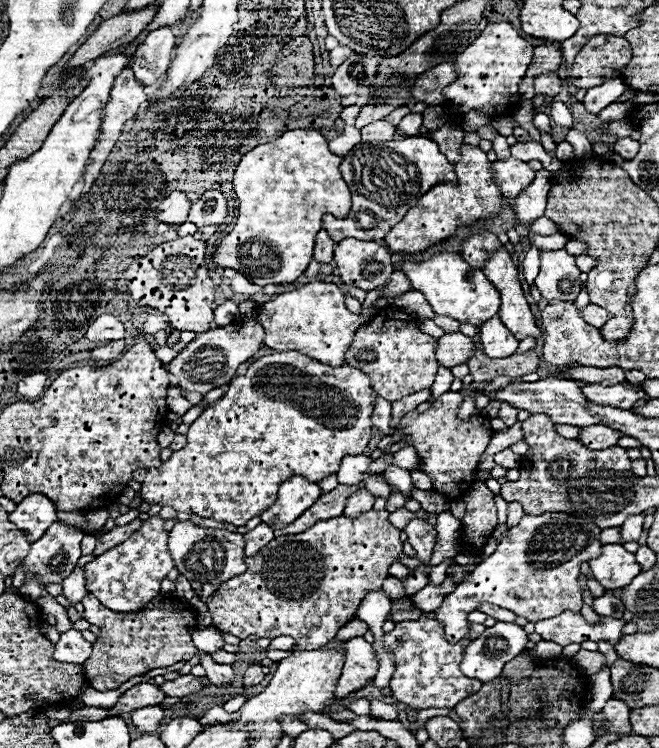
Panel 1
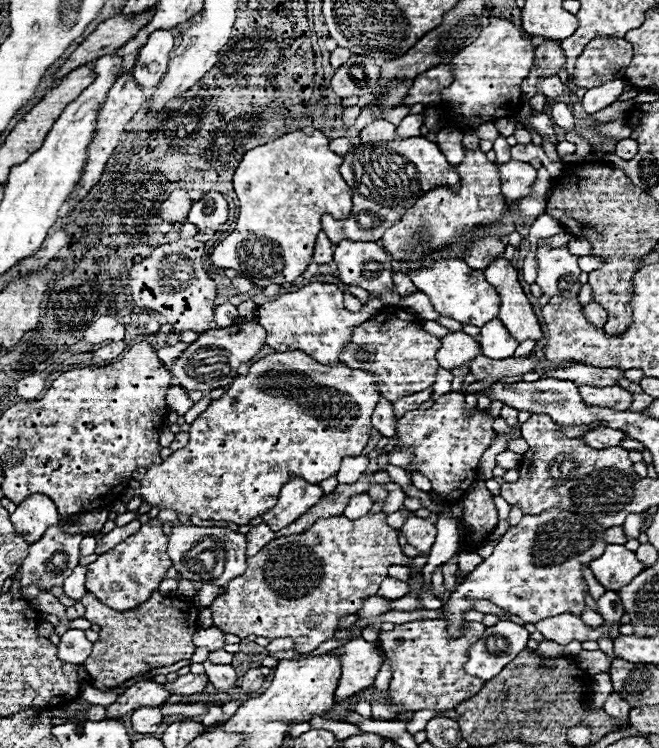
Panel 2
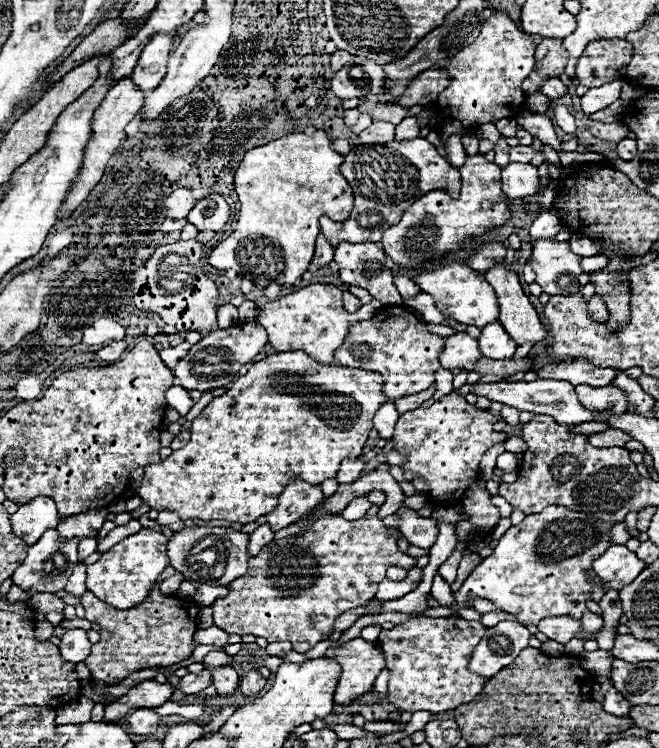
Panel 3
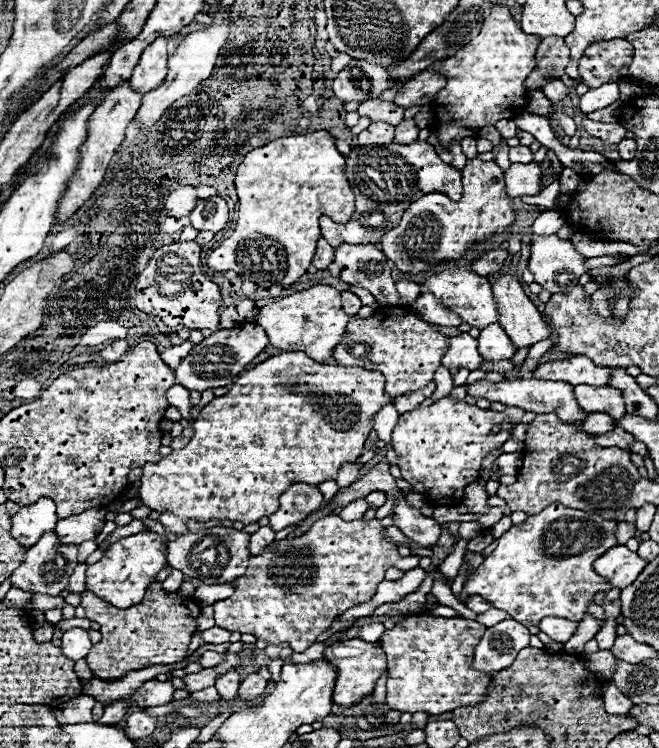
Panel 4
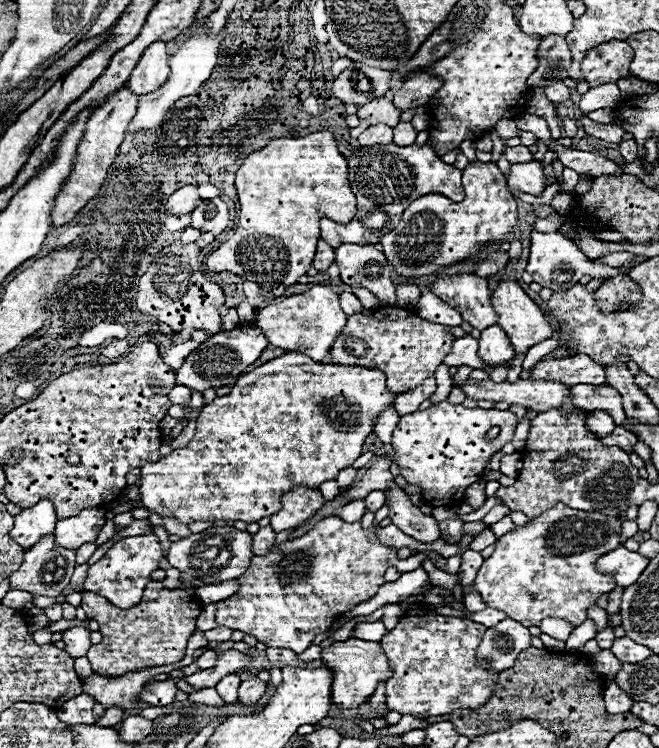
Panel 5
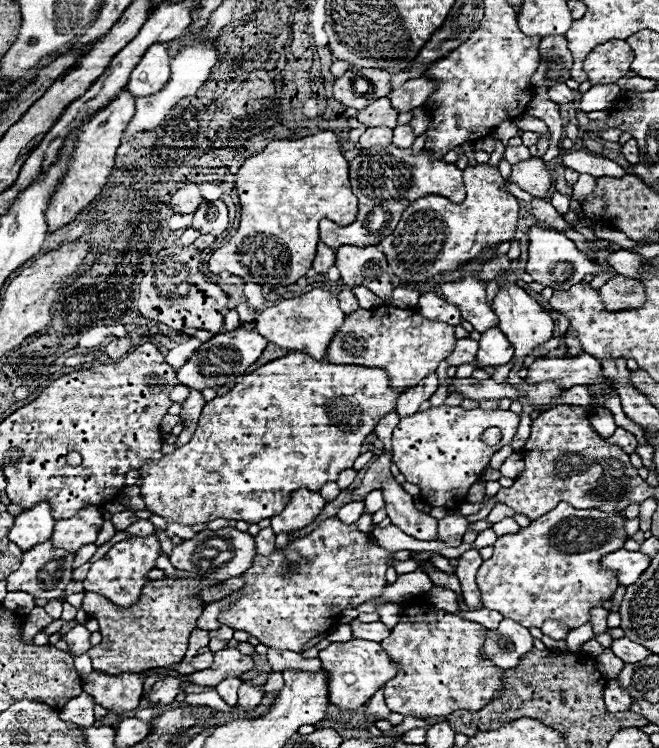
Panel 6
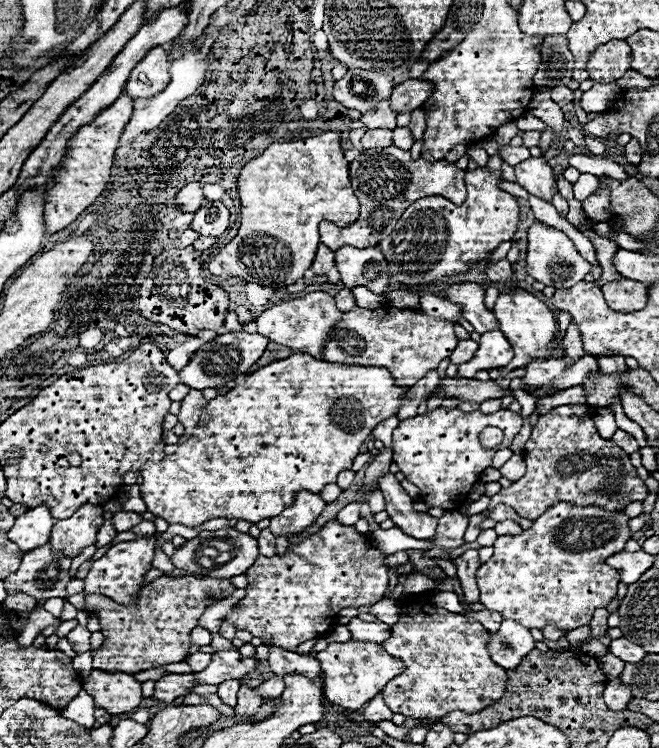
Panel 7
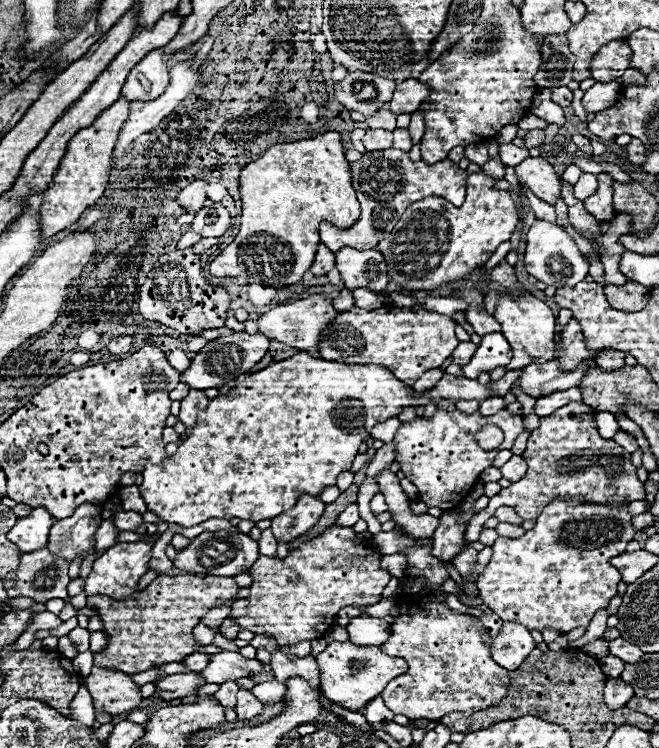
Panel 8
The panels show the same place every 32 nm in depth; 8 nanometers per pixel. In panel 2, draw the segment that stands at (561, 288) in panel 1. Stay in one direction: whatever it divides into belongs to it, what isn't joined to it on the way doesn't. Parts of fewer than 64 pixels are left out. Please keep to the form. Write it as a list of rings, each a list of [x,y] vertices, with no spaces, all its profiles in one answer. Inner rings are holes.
[[[538,246],[538,278],[536,284],[540,286],[542,294],[548,298],[576,298],[582,284],[578,282],[580,268],[578,256],[570,254],[566,246],[562,248],[548,248]]]

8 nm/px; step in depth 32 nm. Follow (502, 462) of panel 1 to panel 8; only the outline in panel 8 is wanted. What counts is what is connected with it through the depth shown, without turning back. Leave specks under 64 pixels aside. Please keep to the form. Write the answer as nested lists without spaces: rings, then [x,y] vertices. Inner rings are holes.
[[[512,456],[512,458],[500,468],[500,472],[502,472],[502,476],[504,476],[506,480],[514,482],[514,480],[518,480],[518,478],[522,478],[522,476],[526,474],[526,460],[524,460],[522,456]]]

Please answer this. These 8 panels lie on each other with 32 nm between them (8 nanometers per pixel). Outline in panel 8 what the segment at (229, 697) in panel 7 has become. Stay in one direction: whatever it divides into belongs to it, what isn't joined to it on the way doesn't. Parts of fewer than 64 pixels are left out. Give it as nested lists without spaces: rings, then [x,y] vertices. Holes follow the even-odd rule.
[[[228,680],[228,682],[222,682],[220,684],[220,690],[214,694],[222,706],[226,708],[234,708],[236,706],[236,692],[238,692],[238,684],[234,680]]]

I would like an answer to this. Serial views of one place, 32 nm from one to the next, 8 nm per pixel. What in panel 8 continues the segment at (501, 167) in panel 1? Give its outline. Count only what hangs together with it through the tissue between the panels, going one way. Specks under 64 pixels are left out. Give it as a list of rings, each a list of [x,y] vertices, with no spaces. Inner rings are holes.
[[[526,158],[514,170],[518,180],[526,184],[528,190],[540,200],[554,204],[554,200],[560,196],[560,178],[546,158]]]

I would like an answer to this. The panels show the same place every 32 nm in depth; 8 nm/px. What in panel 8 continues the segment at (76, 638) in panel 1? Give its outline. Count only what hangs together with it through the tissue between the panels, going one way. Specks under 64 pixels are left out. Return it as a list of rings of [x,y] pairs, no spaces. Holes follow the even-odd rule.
[[[74,628],[70,634],[70,640],[78,652],[86,652],[90,648],[90,632],[86,628]]]

